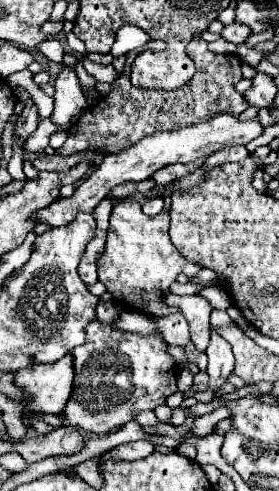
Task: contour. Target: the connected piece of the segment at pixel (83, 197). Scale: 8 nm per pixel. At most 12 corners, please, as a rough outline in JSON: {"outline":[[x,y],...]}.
{"outline":[[231,115],[149,135],[103,163],[35,223],[93,213],[113,187],[191,163],[263,133]]}

